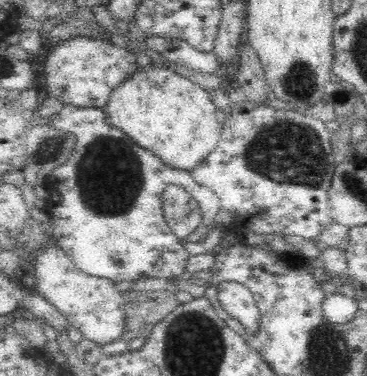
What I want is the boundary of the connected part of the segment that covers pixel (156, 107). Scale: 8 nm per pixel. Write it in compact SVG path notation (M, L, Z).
M155 58L153 67L137 72L136 76L126 79L110 93L103 111L108 122L132 137L132 141L140 147L151 151L164 165L172 169L190 171L198 163L204 161L218 145L223 131L222 119L216 114L219 98L211 84L195 78L162 59Z

